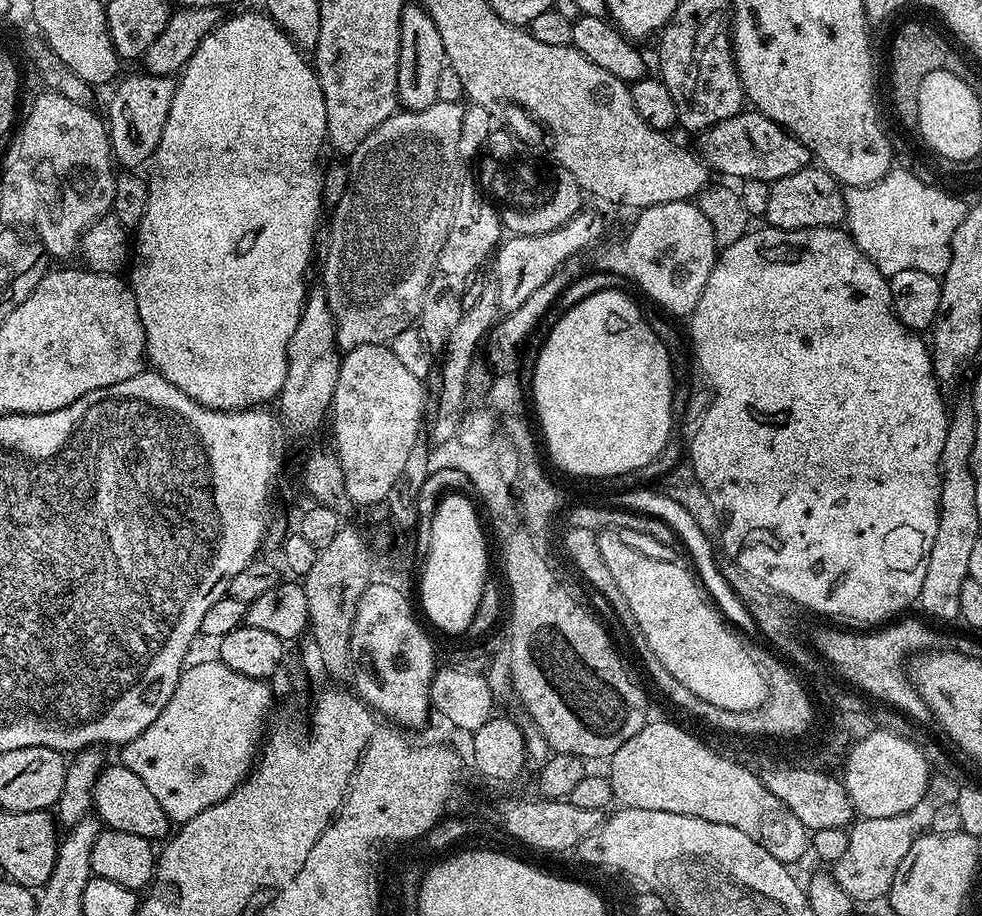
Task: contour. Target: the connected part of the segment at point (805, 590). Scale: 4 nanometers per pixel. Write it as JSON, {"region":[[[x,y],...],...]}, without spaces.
{"region":[[[763,226],[757,230],[750,230],[738,242],[726,246],[717,255],[716,265],[702,290],[702,298],[698,298],[698,306],[693,310],[690,317],[692,323],[692,336],[696,339],[696,349],[690,352],[690,392],[687,406],[687,414],[683,419],[683,425],[696,427],[696,433],[692,436],[692,445],[689,446],[687,455],[694,466],[696,483],[699,490],[704,491],[708,504],[720,515],[720,540],[724,543],[724,552],[733,560],[739,571],[752,575],[757,582],[764,584],[766,588],[785,596],[793,605],[801,604],[820,616],[833,616],[833,621],[853,620],[856,626],[880,626],[893,618],[899,617],[903,608],[908,608],[917,603],[922,590],[922,578],[926,578],[926,562],[930,562],[930,546],[934,546],[934,533],[938,530],[938,510],[940,509],[940,459],[942,458],[942,445],[946,443],[946,430],[948,429],[949,409],[944,409],[944,396],[942,385],[936,379],[932,369],[932,354],[927,343],[924,344],[919,335],[907,328],[892,308],[890,298],[890,286],[888,277],[880,272],[878,266],[866,256],[862,249],[855,244],[849,233],[843,227],[831,228],[803,228],[802,230],[782,230],[771,226]]]}

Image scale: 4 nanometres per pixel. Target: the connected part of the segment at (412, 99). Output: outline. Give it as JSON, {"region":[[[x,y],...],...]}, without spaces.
{"region":[[[412,2],[405,3],[400,23],[399,103],[410,112],[426,110],[426,106],[441,99],[440,79],[443,78],[444,72],[446,76],[442,34],[438,34],[438,26],[428,17],[423,8]]]}

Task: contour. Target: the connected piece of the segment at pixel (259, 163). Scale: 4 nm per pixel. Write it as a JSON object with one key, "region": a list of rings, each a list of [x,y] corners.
{"region":[[[263,11],[244,12],[241,16],[232,16],[221,22],[220,25],[206,39],[200,43],[198,50],[189,58],[175,81],[176,92],[170,102],[170,114],[166,118],[166,126],[162,130],[162,138],[156,147],[154,165],[156,173],[147,177],[148,181],[148,201],[146,202],[146,214],[142,218],[139,228],[134,232],[134,256],[140,261],[136,264],[136,269],[130,275],[130,287],[134,298],[138,302],[138,314],[142,318],[142,326],[146,334],[146,360],[149,365],[160,375],[166,377],[171,384],[178,386],[194,402],[198,402],[207,408],[217,408],[223,412],[236,412],[239,408],[255,408],[267,405],[267,400],[275,401],[279,397],[282,386],[286,382],[286,362],[288,361],[288,347],[290,338],[294,338],[294,330],[300,321],[300,315],[304,309],[306,299],[306,287],[304,288],[304,275],[308,272],[308,263],[312,260],[312,247],[316,244],[316,227],[320,224],[320,208],[322,209],[322,197],[324,195],[324,178],[322,167],[320,168],[320,151],[326,148],[328,138],[328,123],[326,122],[326,102],[322,94],[320,79],[316,76],[316,69],[310,63],[303,51],[296,47],[291,36],[282,31],[276,23],[270,19]]]}

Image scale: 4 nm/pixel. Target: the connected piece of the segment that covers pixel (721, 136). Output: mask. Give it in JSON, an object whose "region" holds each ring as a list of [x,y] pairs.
{"region":[[[745,110],[726,122],[718,122],[699,137],[702,159],[713,173],[721,172],[721,177],[737,176],[737,181],[786,178],[798,170],[809,167],[810,153],[797,136],[775,124],[770,117],[755,110]]]}

